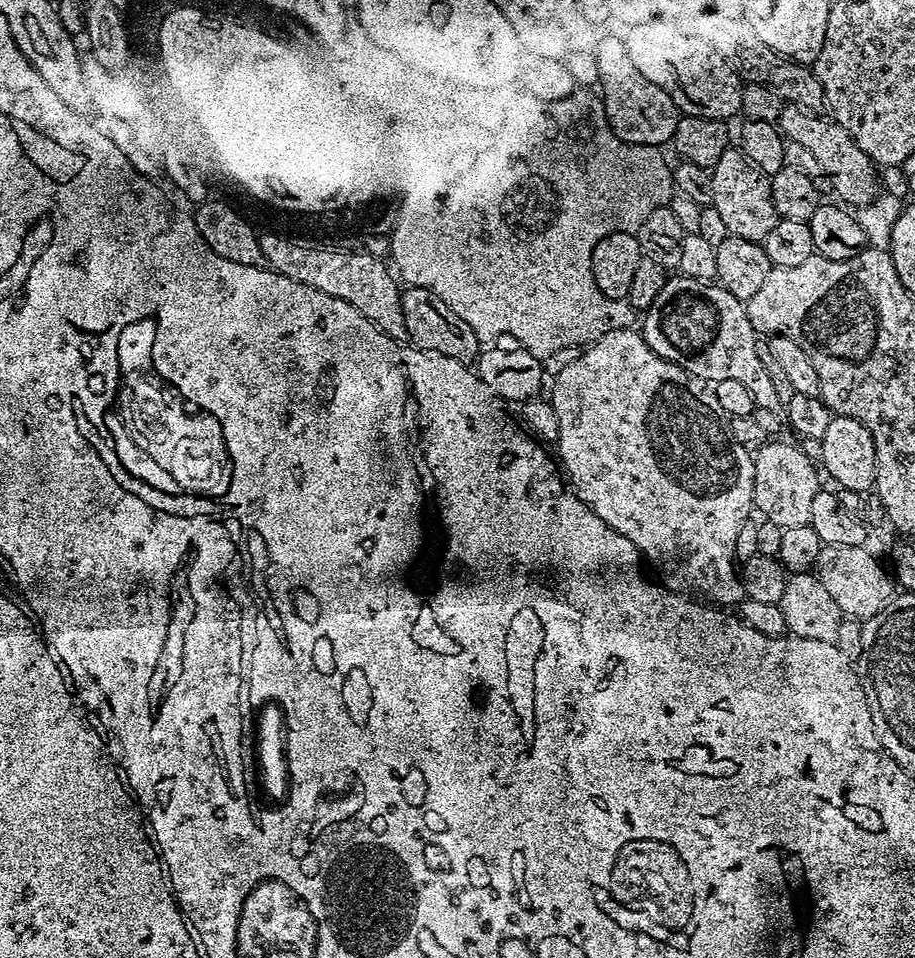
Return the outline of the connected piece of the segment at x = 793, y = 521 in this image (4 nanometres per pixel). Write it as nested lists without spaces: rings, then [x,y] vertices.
[[[769,442],[767,444],[763,444],[760,447],[760,451],[755,453],[754,459],[756,465],[754,466],[754,508],[757,513],[761,512],[759,515],[763,517],[763,519],[769,520],[770,522],[774,522],[778,527],[782,529],[789,528],[790,526],[802,526],[803,524],[810,524],[810,510],[814,506],[814,498],[818,495],[820,491],[822,491],[822,484],[820,484],[820,476],[821,473],[818,471],[816,473],[816,468],[812,465],[812,460],[807,456],[806,453],[803,452],[800,448],[795,448],[792,444],[776,444],[780,442]]]

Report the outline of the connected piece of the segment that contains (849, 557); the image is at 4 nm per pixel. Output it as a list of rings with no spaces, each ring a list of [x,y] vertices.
[[[825,545],[819,552],[814,569],[814,574],[829,591],[841,613],[856,620],[872,617],[888,603],[894,592],[894,582],[889,571],[887,574],[877,558],[868,551],[867,547]]]

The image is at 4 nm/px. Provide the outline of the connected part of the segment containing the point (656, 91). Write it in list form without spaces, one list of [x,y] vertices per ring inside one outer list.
[[[618,35],[608,36],[599,41],[594,49],[596,76],[600,79],[599,95],[604,101],[606,118],[612,132],[623,144],[637,144],[647,148],[660,148],[673,139],[676,127],[682,117],[676,103],[662,90],[654,86],[639,72],[638,66],[630,59],[623,39]]]

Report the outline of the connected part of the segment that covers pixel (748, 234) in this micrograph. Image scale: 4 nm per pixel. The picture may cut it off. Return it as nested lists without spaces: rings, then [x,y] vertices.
[[[736,146],[727,147],[710,171],[712,174],[711,207],[716,208],[719,216],[722,217],[722,222],[726,222],[728,235],[763,242],[766,234],[774,230],[778,219],[772,201],[769,177],[759,172]]]

